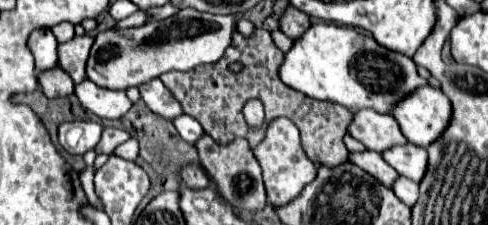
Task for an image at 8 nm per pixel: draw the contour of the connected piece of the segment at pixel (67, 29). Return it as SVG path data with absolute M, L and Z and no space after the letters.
M61 22L61 24L53 26L51 32L55 34L55 38L57 38L59 42L67 42L67 40L71 40L71 38L75 36L75 34L73 34L73 24L69 24L69 22Z

